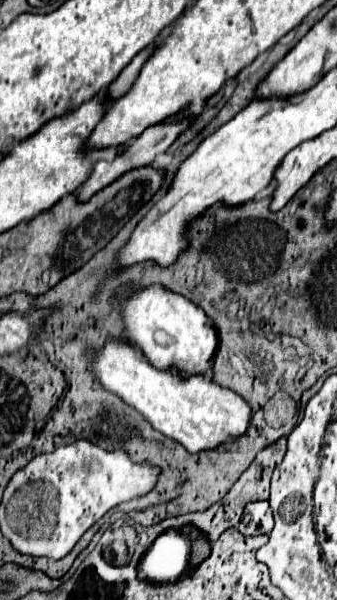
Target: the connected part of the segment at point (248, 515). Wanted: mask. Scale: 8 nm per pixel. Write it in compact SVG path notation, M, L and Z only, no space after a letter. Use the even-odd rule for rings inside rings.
M256 501L256 503L248 503L242 515L242 521L238 525L238 531L246 537L250 535L262 535L262 533L270 533L274 527L274 519L272 519L272 511L268 501Z

